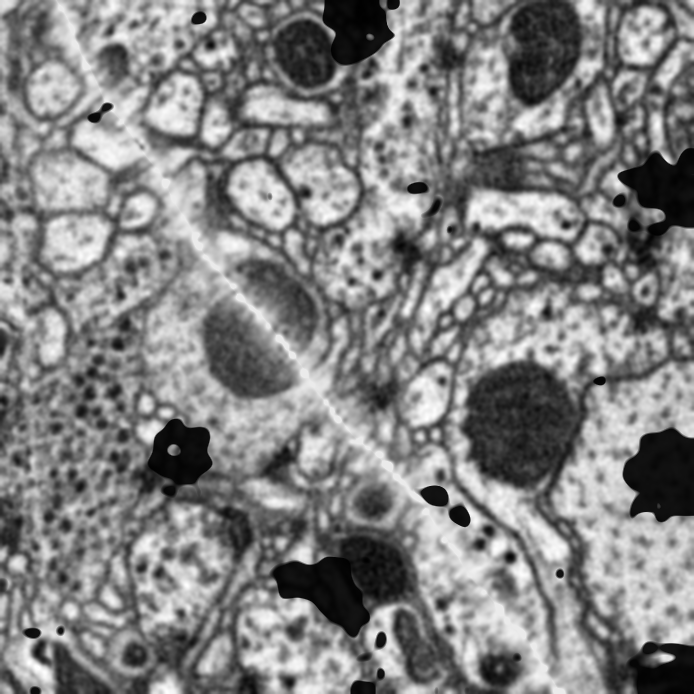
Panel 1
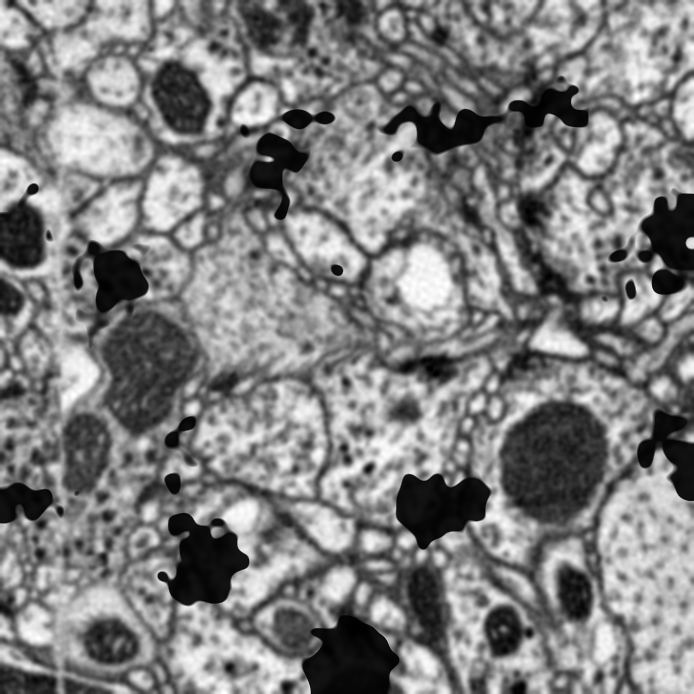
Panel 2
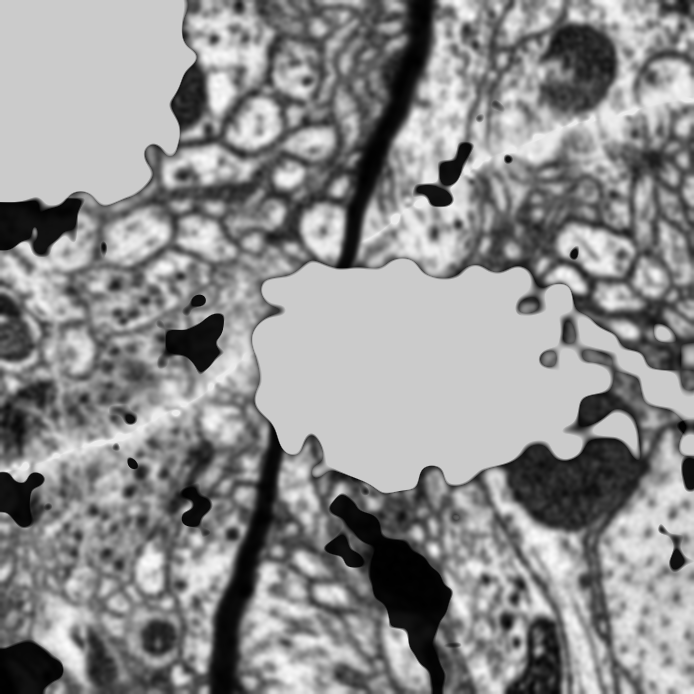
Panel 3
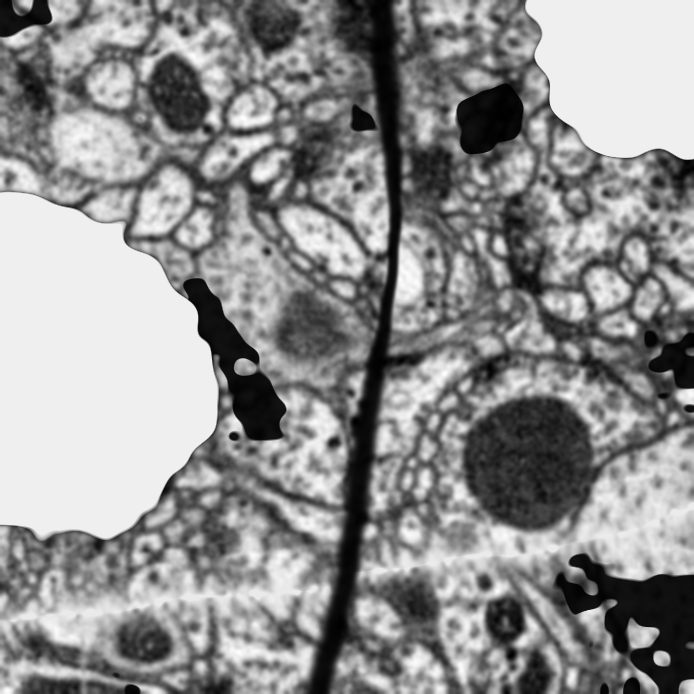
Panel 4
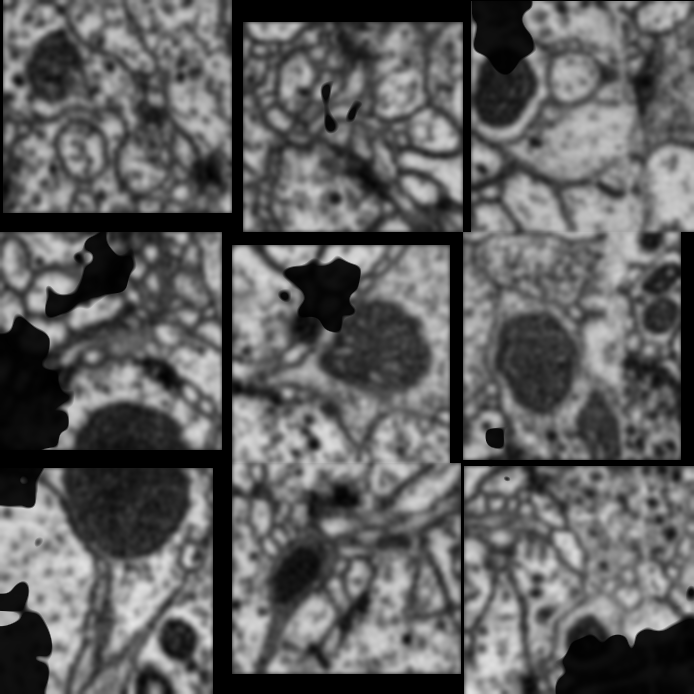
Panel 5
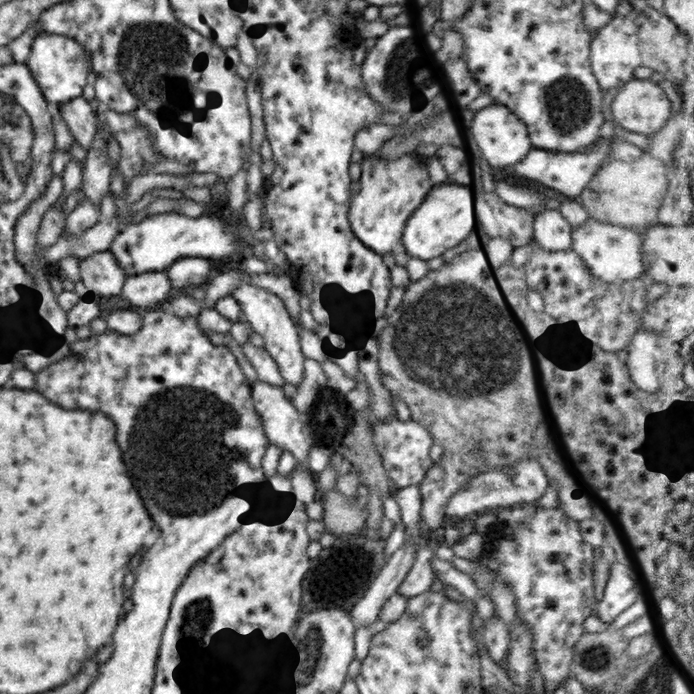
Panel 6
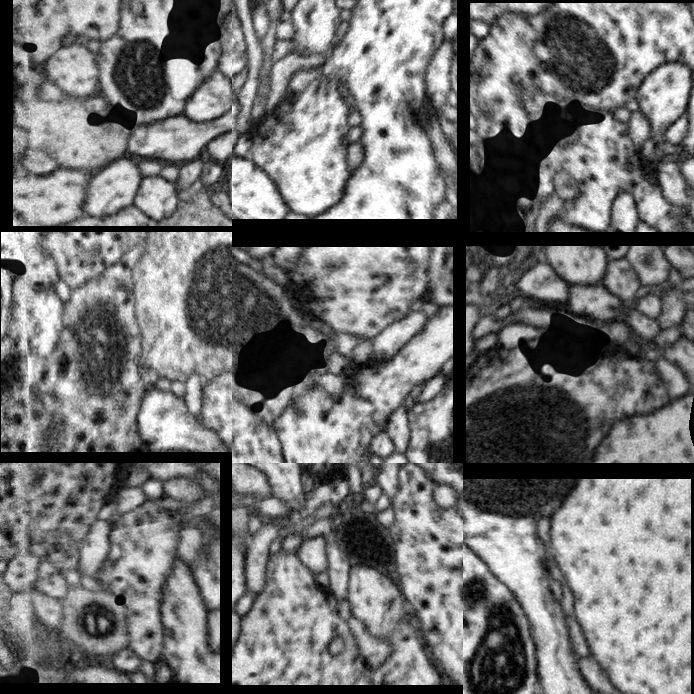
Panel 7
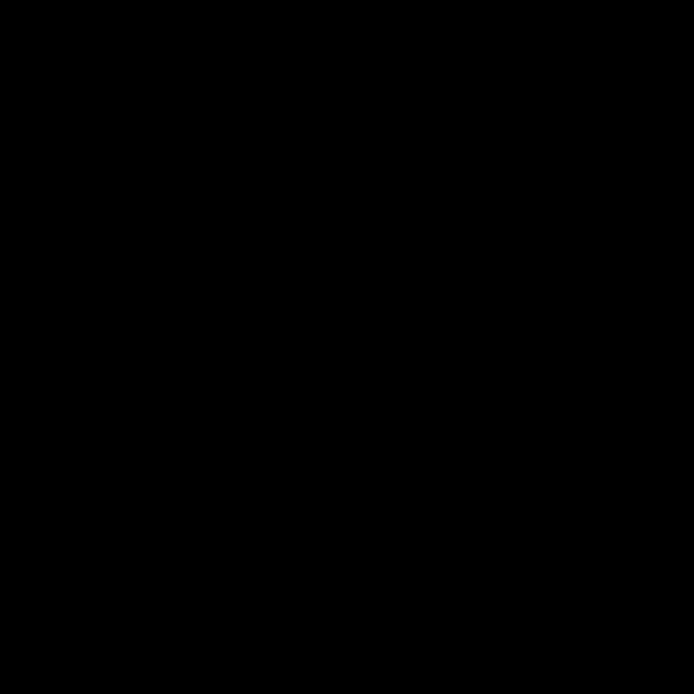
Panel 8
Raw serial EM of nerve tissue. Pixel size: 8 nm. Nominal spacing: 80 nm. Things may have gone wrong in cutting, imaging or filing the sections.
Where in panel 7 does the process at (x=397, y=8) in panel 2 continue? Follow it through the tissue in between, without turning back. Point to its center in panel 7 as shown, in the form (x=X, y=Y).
(x=316, y=20)

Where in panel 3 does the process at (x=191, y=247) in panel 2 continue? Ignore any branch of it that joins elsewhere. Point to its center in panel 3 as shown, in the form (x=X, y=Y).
(x=202, y=236)

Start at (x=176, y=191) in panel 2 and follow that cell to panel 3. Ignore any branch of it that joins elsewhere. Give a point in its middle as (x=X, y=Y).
(x=130, y=240)

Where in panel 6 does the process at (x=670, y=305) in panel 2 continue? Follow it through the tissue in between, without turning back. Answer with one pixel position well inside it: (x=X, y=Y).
(x=99, y=272)

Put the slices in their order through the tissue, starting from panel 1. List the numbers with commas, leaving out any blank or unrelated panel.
1, 6, 3, 7, 5, 4, 2

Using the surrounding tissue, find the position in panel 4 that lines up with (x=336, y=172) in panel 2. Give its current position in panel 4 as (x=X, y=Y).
(x=342, y=175)

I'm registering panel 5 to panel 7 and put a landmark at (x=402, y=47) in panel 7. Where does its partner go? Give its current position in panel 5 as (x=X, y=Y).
(x=205, y=113)

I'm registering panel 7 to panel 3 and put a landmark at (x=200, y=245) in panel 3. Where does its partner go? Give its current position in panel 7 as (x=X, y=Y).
(x=153, y=201)

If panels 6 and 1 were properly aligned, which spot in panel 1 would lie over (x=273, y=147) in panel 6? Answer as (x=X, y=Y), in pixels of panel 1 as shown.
(x=436, y=123)

